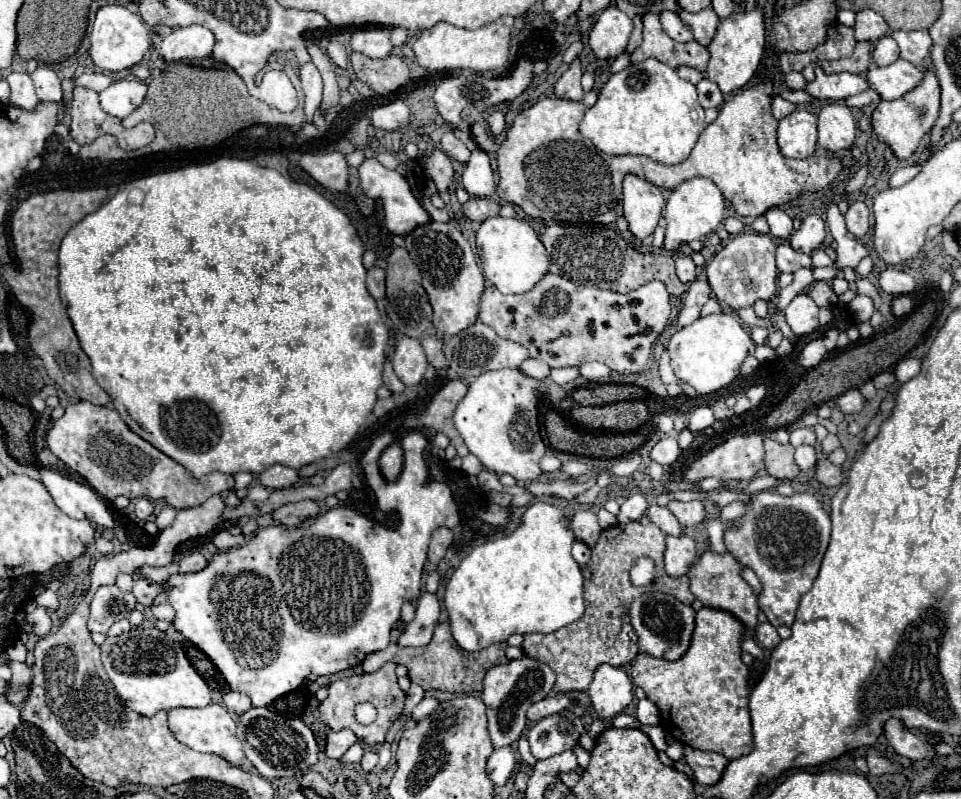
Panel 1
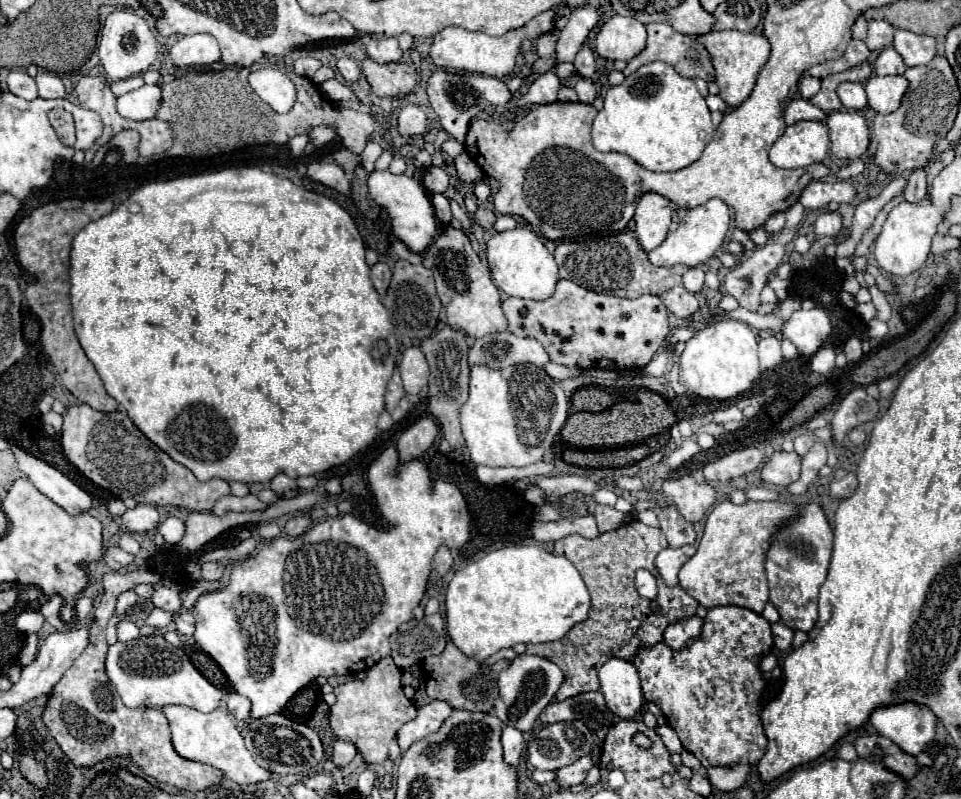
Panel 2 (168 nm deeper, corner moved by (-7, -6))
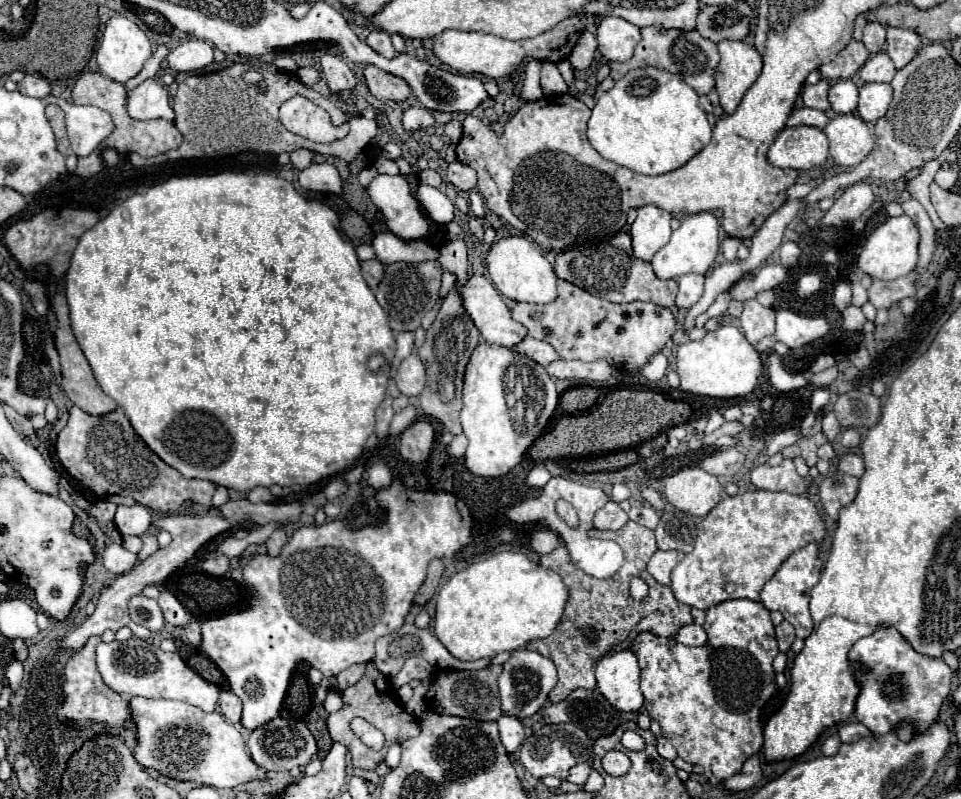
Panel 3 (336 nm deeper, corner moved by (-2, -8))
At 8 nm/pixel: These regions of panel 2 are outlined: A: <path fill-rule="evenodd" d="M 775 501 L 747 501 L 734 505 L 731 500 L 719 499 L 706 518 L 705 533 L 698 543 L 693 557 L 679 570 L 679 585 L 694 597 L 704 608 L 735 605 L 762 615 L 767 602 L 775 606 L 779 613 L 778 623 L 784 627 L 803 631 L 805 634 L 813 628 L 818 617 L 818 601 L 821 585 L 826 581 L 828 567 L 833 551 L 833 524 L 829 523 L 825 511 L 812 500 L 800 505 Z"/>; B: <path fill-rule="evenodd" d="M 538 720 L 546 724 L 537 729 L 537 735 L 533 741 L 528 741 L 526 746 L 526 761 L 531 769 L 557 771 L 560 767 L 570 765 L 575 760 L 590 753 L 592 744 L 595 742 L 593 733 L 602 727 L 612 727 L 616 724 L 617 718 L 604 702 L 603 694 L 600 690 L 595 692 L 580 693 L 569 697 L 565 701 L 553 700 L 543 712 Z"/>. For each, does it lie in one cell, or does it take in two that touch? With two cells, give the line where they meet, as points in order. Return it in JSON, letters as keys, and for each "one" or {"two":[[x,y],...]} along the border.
{"A":{"two":[[796,505],[794,513],[770,537],[764,553],[763,565],[769,601]]},"B":{"two":[[546,724],[563,720],[581,719],[593,731]]}}

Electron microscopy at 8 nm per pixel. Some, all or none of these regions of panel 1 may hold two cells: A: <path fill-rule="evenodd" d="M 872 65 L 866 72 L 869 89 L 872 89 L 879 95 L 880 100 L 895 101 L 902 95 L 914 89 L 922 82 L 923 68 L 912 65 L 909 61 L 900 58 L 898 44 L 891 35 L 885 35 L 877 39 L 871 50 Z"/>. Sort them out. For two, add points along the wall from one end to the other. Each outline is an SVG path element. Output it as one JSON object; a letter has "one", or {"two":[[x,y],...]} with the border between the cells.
{"A":{"two":[[899,58],[883,66],[872,65]]}}

